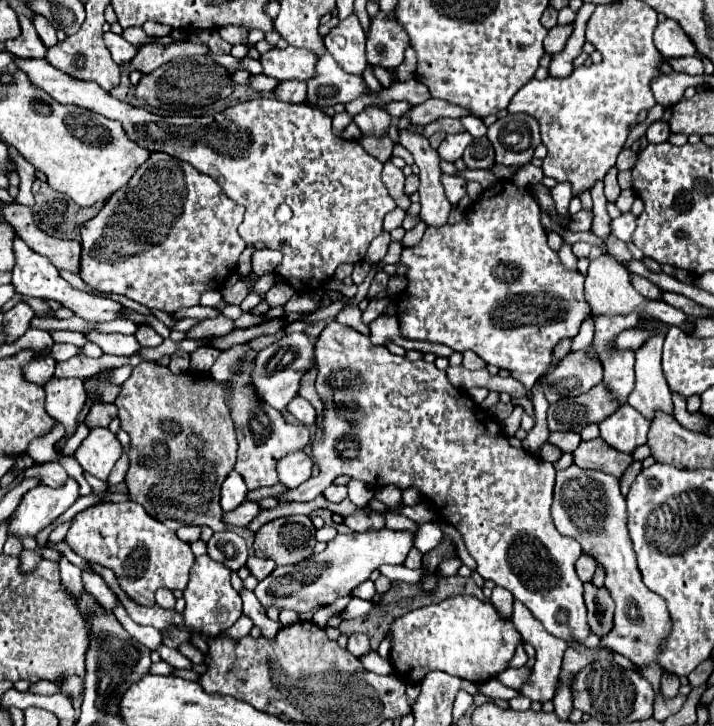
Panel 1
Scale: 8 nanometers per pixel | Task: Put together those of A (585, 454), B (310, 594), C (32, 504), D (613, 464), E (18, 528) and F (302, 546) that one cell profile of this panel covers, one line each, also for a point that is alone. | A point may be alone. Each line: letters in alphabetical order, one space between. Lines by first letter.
A D
B
C E
F

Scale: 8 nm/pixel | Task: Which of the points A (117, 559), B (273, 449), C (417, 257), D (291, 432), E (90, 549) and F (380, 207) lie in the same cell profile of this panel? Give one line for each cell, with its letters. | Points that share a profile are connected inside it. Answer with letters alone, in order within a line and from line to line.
A E
B D
C
F

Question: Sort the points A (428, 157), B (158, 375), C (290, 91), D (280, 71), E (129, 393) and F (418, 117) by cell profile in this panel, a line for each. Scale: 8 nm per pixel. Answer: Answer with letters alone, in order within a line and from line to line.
A
B E
C
D
F

